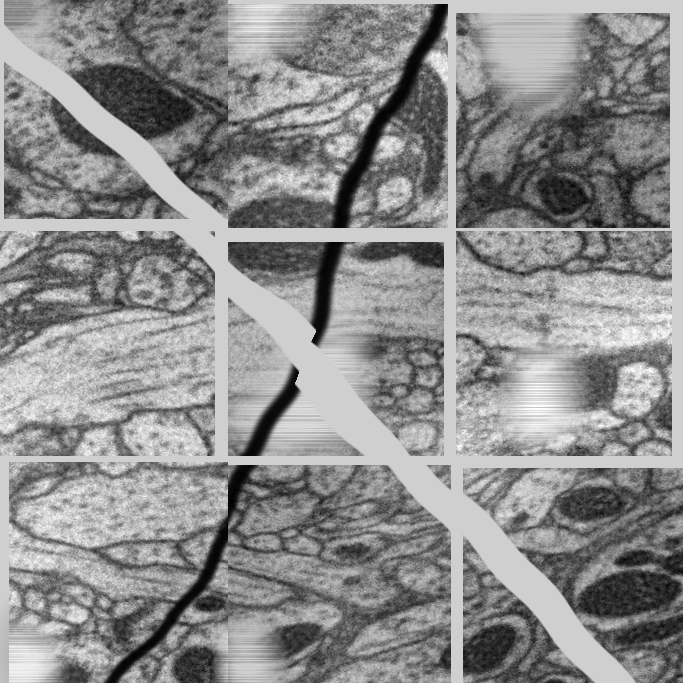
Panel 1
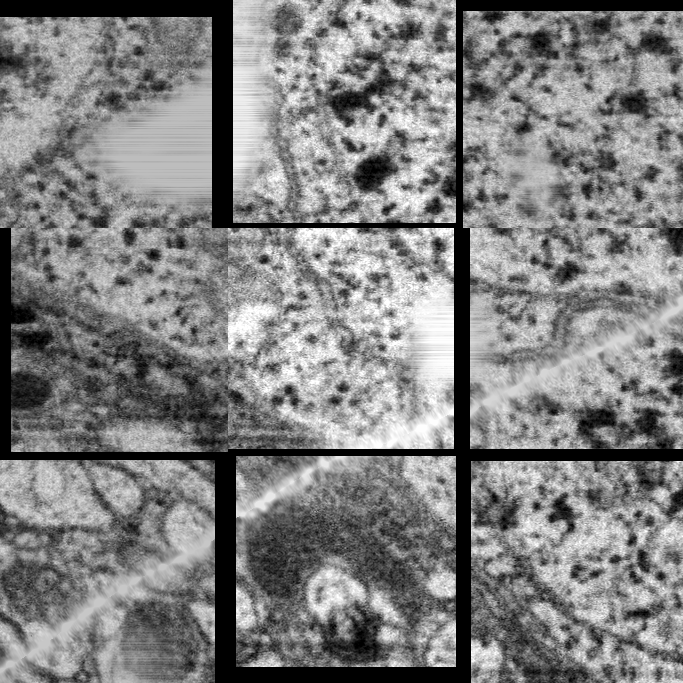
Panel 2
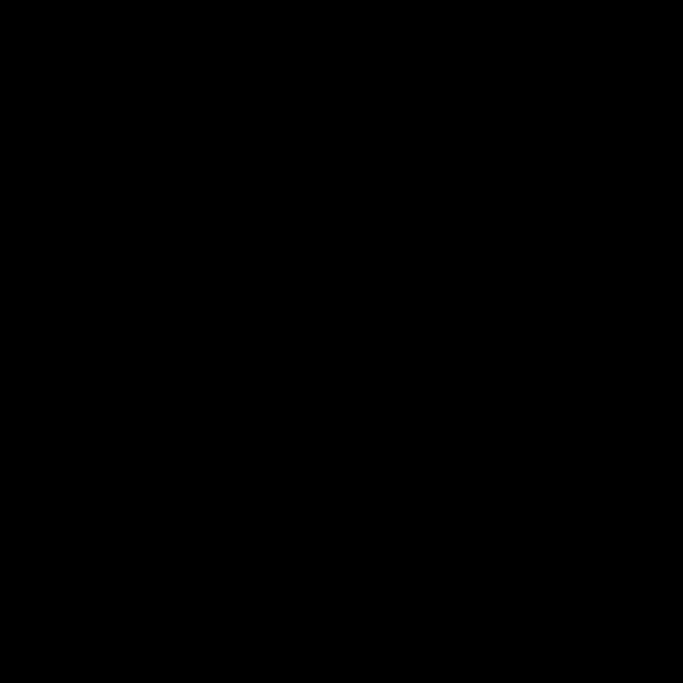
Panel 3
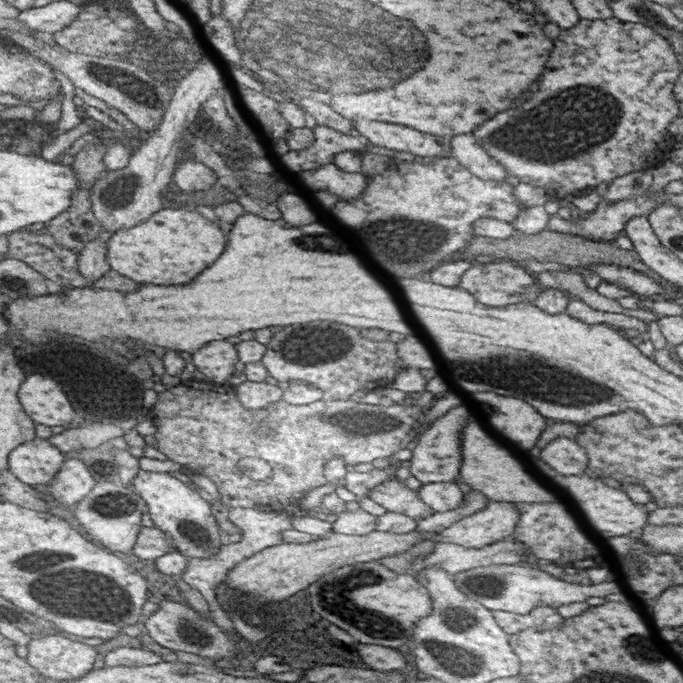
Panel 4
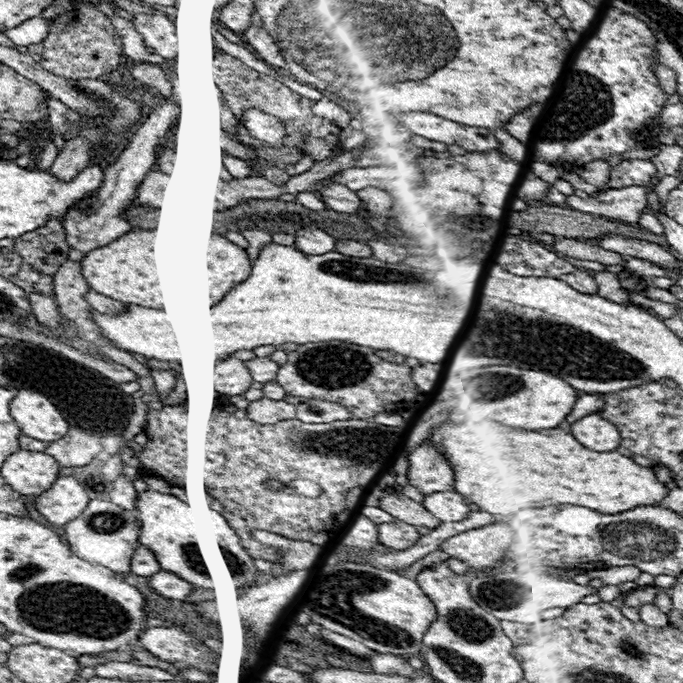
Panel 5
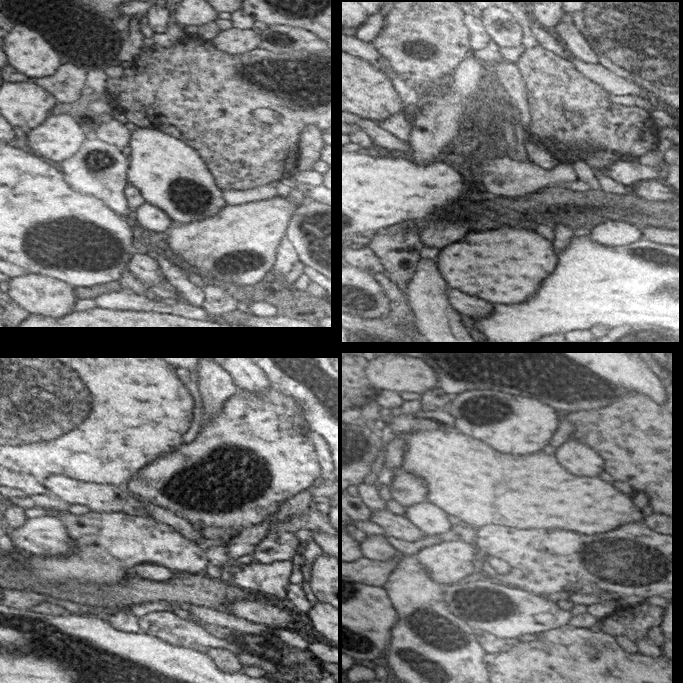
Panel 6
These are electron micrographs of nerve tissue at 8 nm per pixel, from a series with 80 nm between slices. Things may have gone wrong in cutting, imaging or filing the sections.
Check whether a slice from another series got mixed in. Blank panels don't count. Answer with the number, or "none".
2

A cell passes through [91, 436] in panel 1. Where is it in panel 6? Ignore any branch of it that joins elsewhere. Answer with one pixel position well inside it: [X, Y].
[582, 461]

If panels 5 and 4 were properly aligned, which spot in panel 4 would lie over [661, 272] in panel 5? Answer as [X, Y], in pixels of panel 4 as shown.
[633, 294]

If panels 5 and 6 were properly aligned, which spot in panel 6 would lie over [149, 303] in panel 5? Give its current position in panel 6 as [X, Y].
[499, 294]

